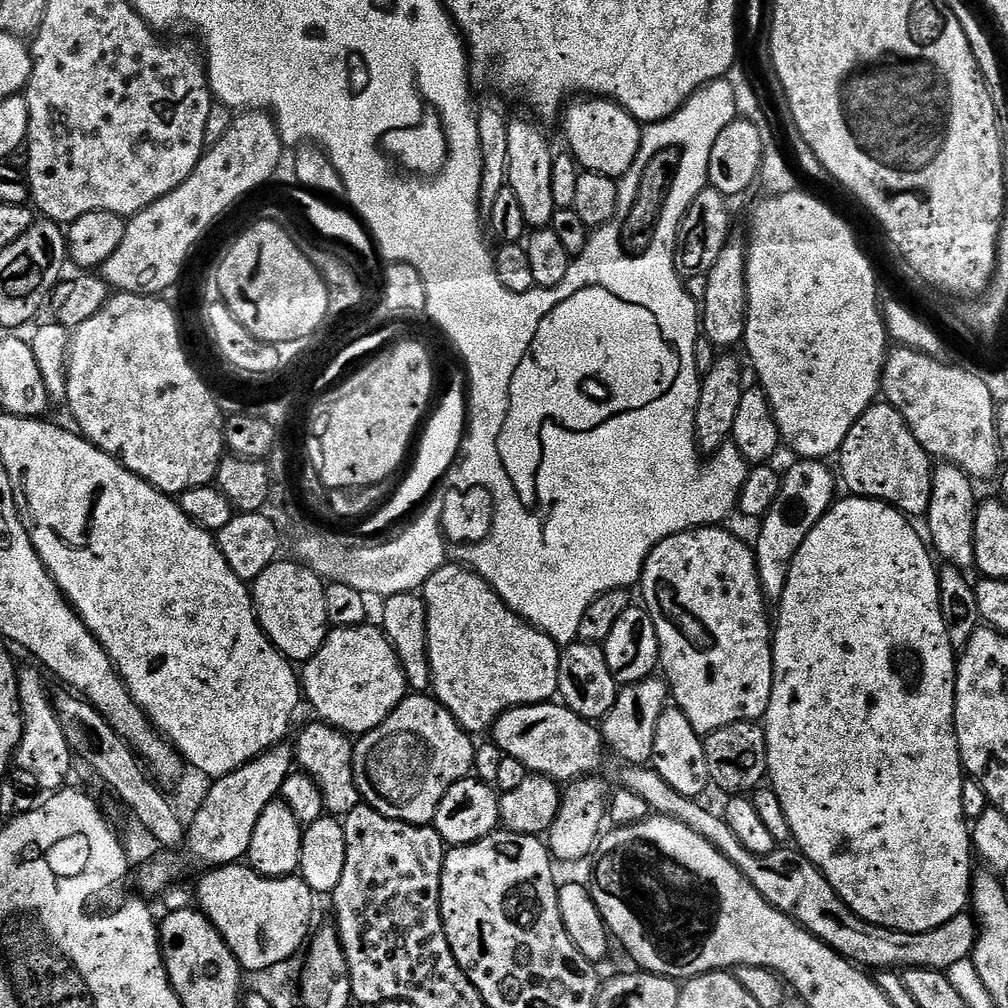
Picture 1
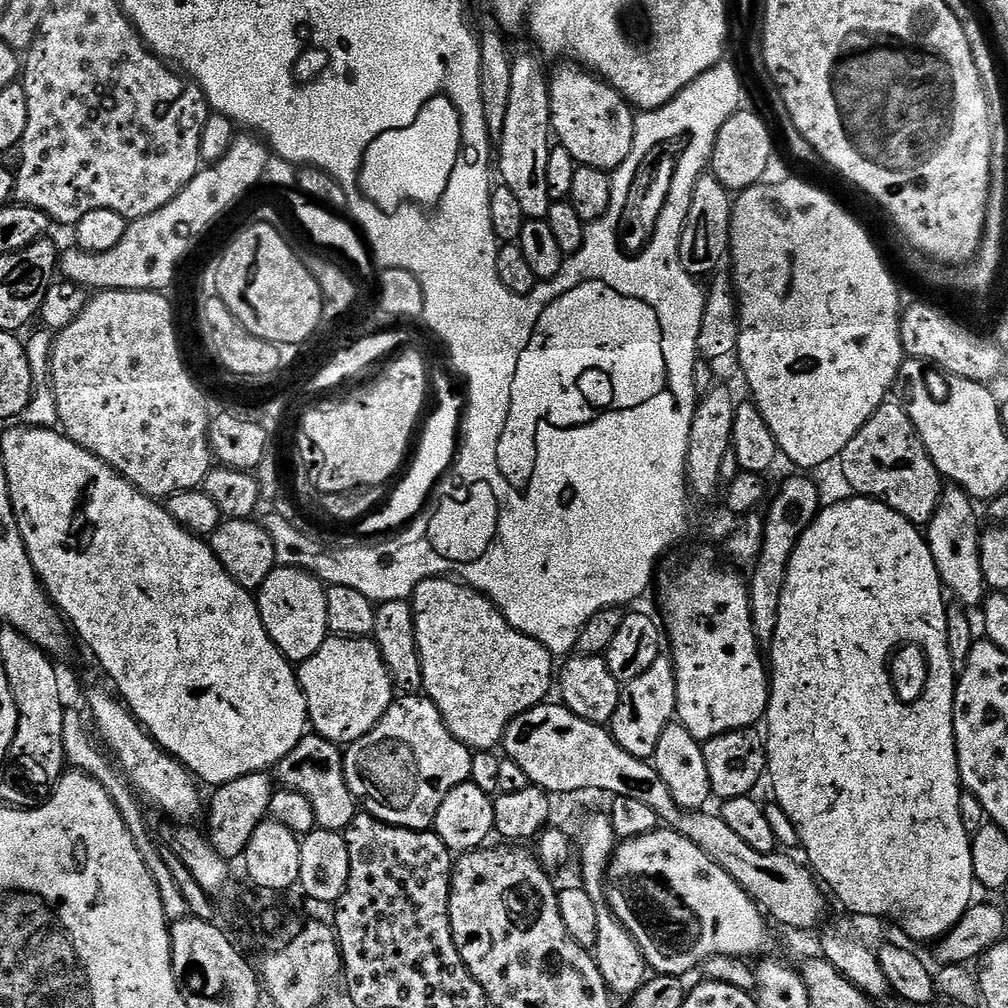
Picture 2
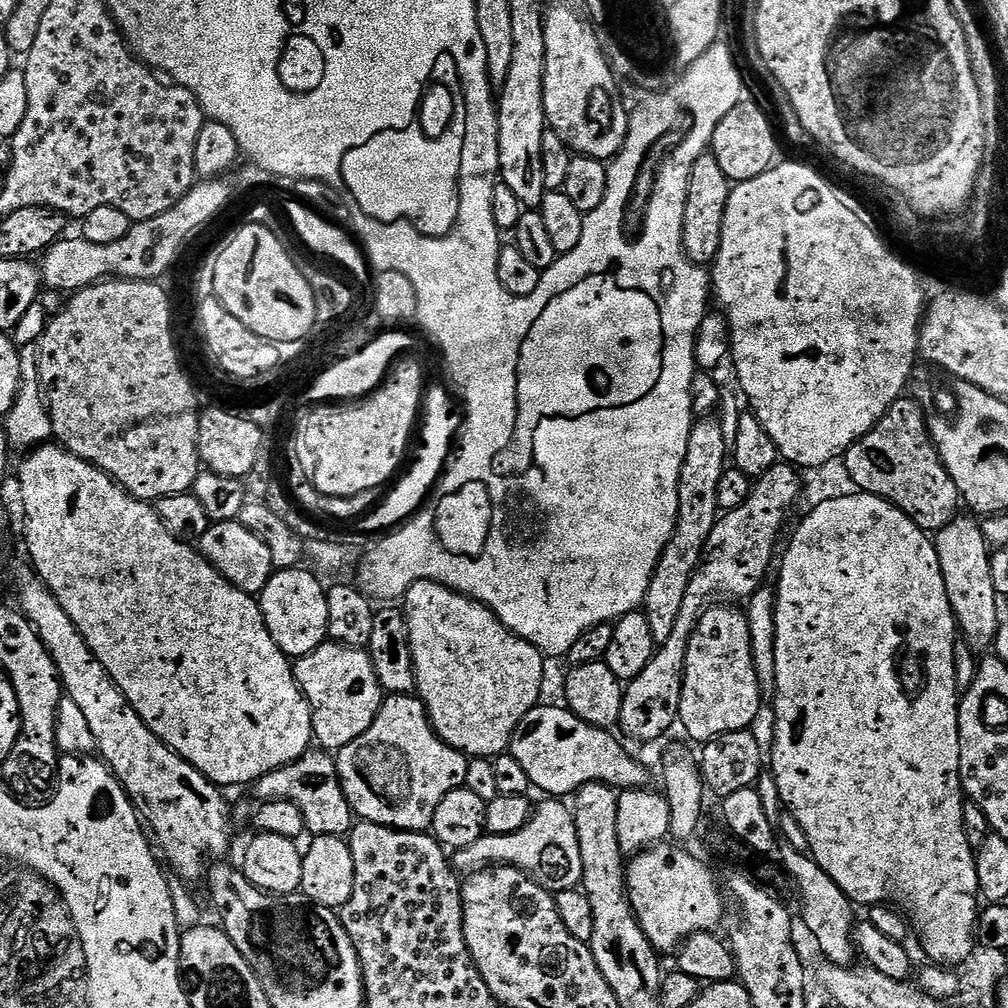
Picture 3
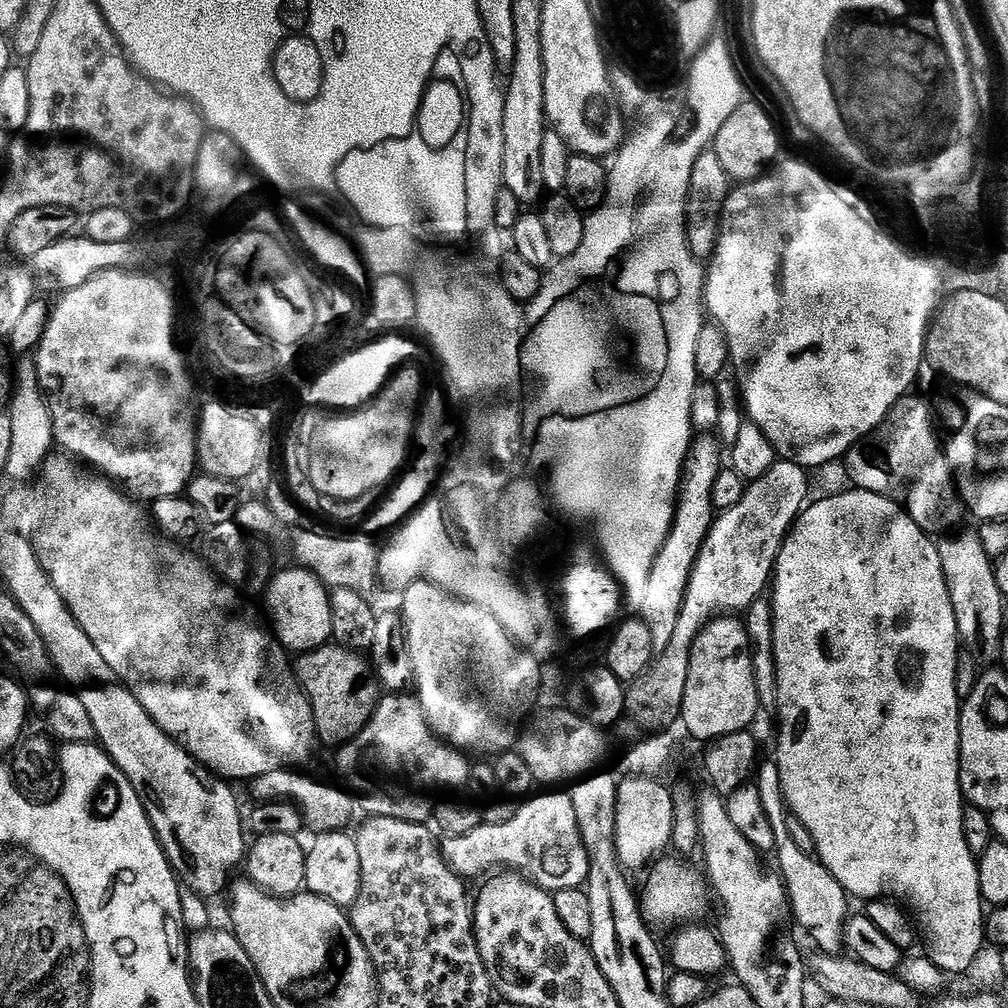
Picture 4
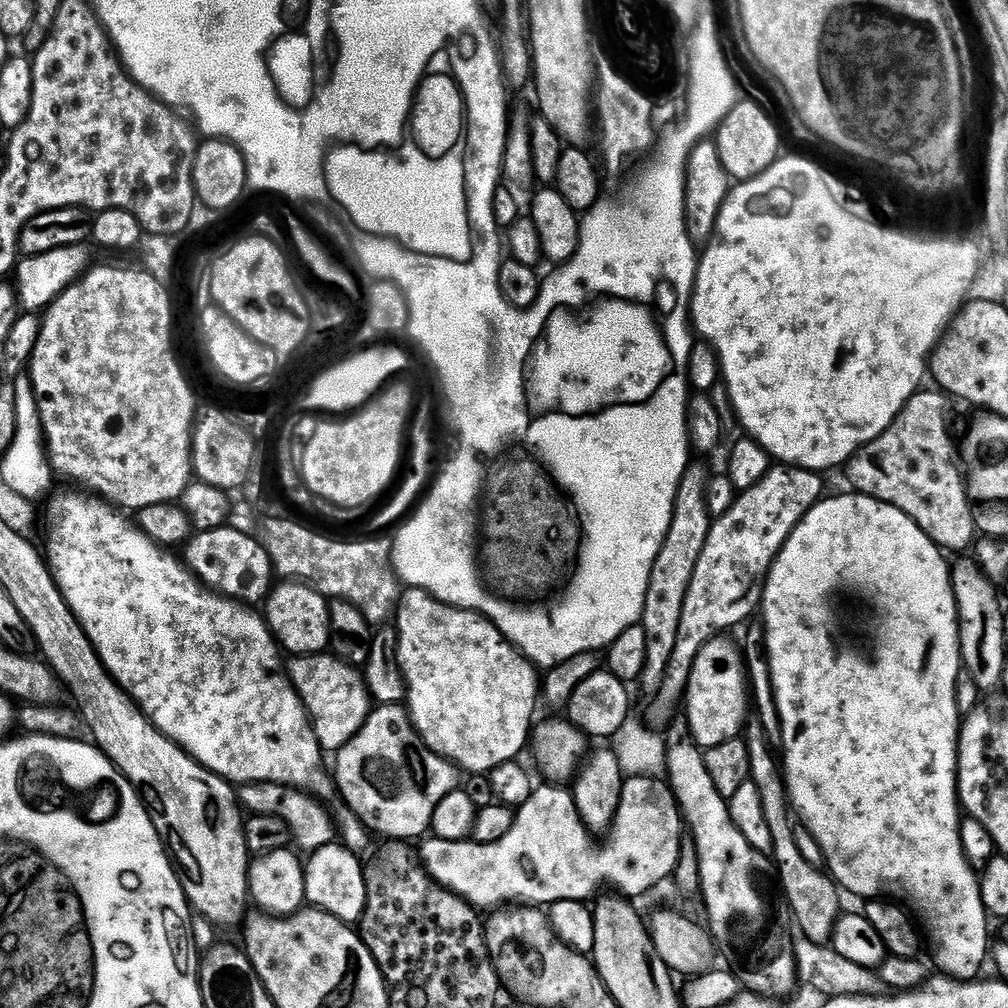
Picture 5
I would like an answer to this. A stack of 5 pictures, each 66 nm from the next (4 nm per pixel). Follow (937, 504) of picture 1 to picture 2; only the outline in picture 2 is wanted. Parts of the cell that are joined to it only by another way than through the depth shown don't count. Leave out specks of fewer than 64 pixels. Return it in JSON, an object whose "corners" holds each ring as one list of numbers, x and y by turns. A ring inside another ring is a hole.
{"corners":[[948,486,944,489,940,509,935,518,926,525,928,549,936,563,936,569,945,589,952,592,959,603,969,609,979,609,986,599,986,583,980,557,982,527,976,521,976,508,971,496,961,488]]}

